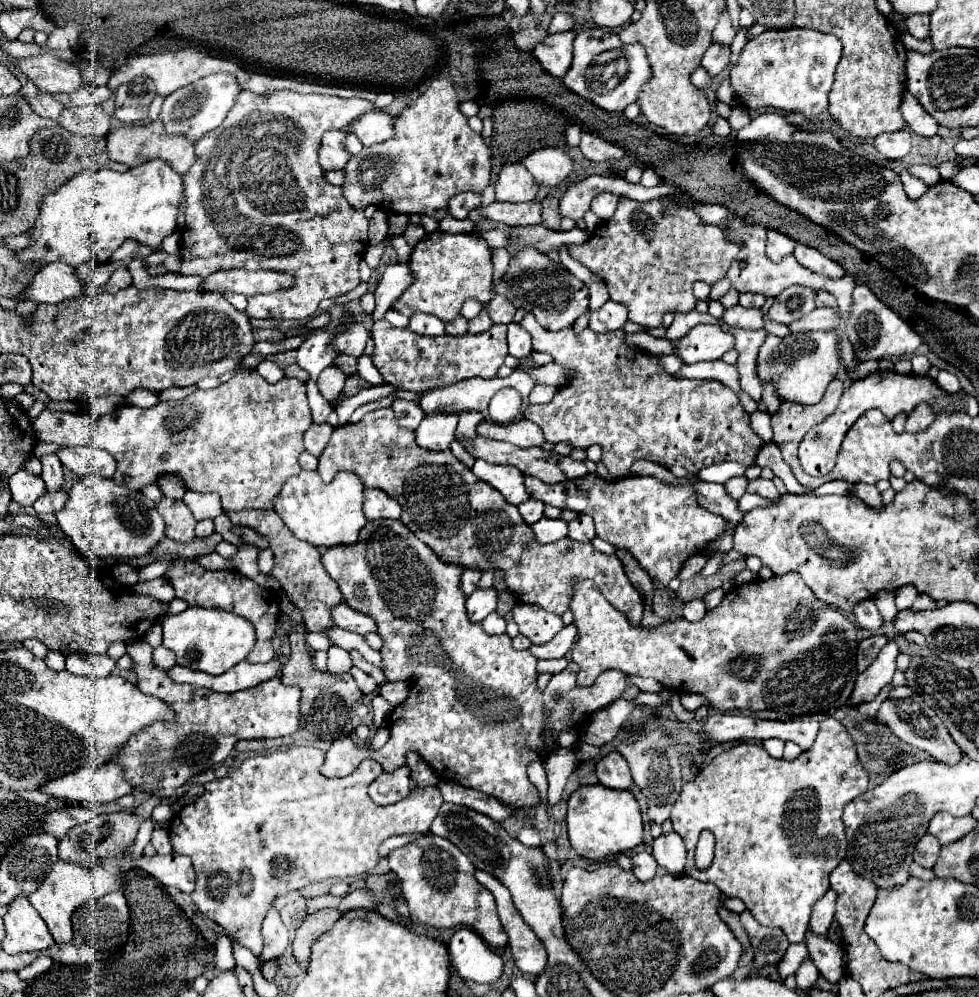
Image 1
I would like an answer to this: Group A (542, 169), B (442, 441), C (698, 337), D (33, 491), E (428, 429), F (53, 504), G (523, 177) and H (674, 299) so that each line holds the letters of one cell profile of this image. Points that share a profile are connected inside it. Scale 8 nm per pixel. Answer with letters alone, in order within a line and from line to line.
A
B E
C
D
F
G
H

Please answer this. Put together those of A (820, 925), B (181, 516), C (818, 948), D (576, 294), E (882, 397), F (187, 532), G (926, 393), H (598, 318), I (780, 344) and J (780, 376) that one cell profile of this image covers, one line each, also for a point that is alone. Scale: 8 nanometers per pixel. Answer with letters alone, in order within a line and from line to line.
A
B F
C
D
E G
H
I J

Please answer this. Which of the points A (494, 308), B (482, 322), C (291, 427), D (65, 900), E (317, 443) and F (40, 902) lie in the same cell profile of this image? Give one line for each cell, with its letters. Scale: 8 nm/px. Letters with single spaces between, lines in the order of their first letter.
A
B
C
D F
E

